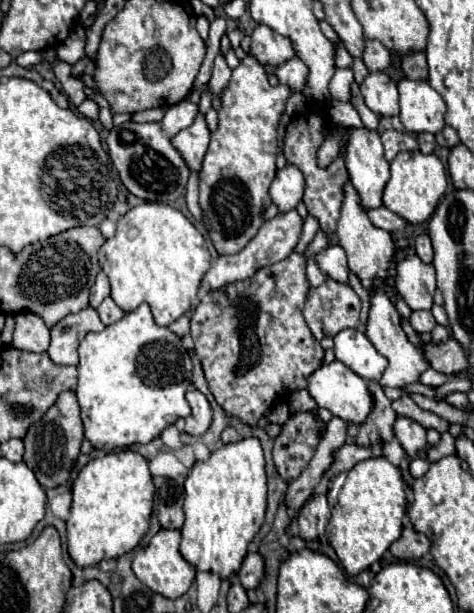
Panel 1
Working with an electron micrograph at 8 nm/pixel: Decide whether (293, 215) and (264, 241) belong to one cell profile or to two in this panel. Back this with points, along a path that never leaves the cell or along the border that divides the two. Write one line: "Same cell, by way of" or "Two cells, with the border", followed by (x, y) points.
Same cell, by way of (271, 229)

